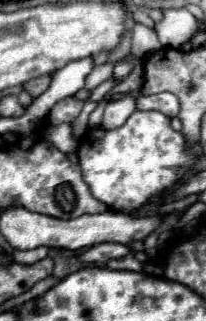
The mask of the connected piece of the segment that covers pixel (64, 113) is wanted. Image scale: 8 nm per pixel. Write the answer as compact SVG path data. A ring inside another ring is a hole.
M66 97L62 101L58 101L52 107L52 113L48 113L48 123L50 125L60 125L60 123L72 123L78 113L82 111L82 101L76 101L74 97Z

